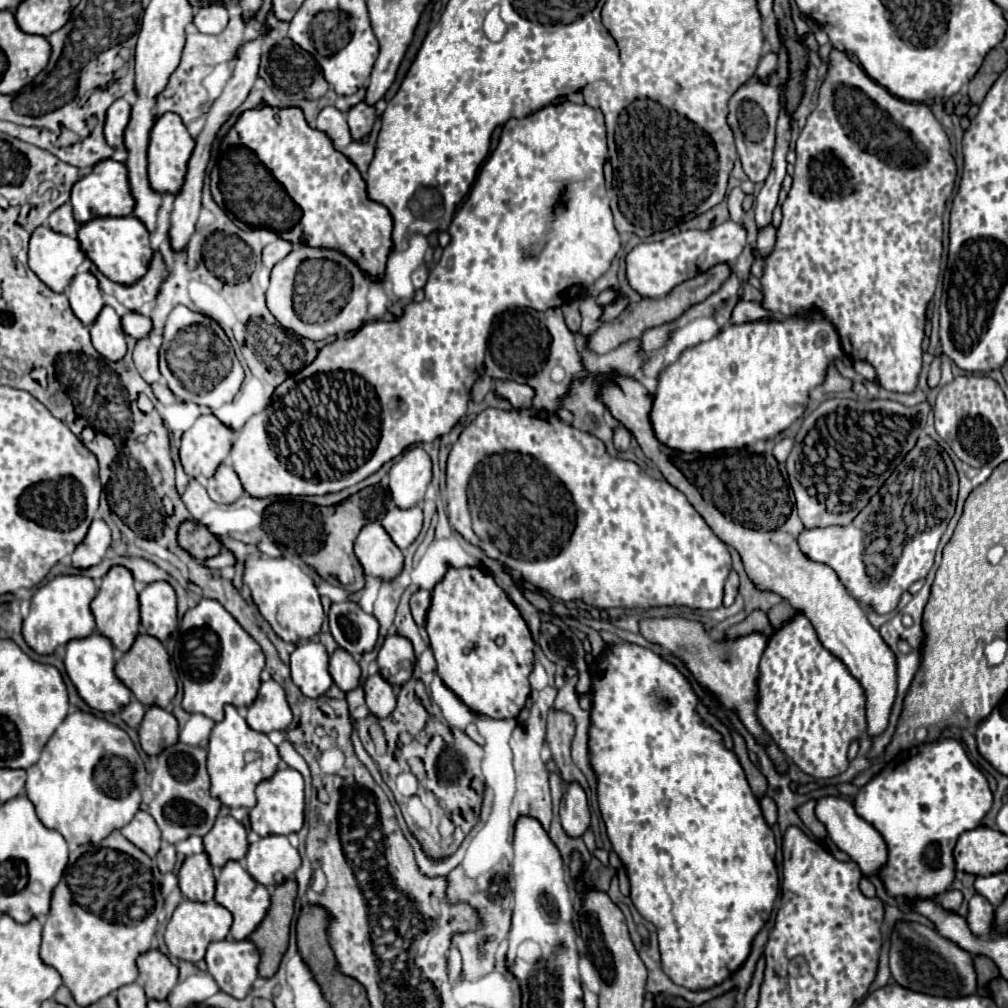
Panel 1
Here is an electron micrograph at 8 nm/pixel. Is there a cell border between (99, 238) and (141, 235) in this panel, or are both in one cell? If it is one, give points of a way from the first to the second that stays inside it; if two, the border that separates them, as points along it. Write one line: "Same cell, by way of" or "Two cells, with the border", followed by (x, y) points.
Same cell, by way of (118, 242)

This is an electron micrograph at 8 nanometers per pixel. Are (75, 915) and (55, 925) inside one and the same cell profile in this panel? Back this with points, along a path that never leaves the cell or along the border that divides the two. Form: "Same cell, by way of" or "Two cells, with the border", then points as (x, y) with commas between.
Same cell, by way of (61, 916)

